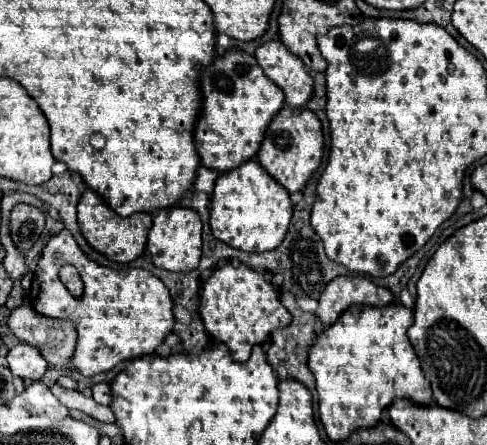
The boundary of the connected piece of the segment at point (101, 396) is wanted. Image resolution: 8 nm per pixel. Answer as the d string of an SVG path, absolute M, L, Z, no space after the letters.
M106 382L94 384L94 386L92 386L92 392L94 392L94 400L96 400L98 404L110 404L110 400L112 400L112 390L110 390L110 386L108 386Z

